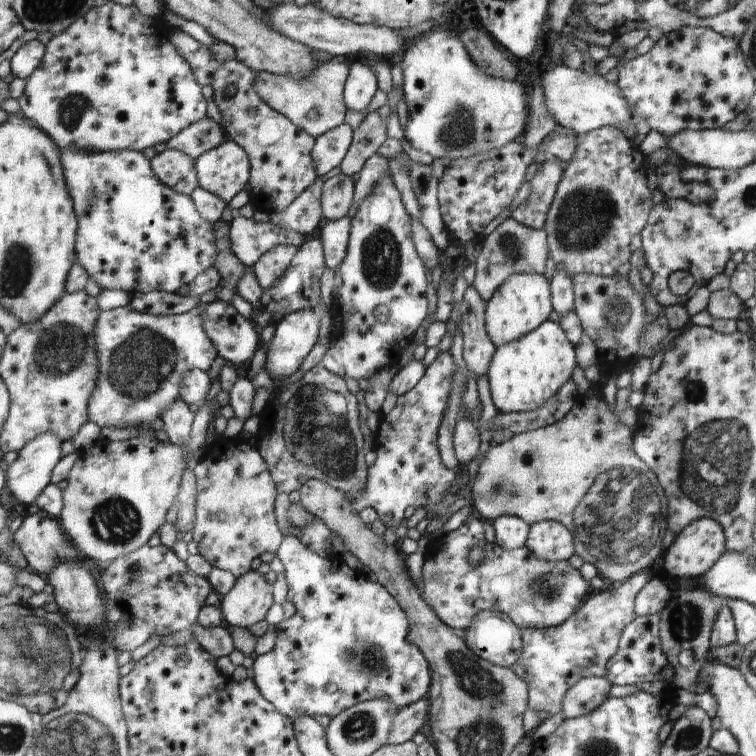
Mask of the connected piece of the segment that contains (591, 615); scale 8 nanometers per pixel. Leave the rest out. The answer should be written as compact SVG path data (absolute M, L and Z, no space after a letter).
M642 570L623 583L595 590L587 602L559 626L520 629L523 652L512 669L529 684L530 706L534 712L548 712L554 716L562 710L567 692L580 679L605 676L606 664L616 654L621 632L638 616L635 599L651 578L648 570Z

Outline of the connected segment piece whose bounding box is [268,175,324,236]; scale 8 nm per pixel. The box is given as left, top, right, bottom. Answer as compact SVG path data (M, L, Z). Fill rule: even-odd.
M318 175L284 210L269 214L268 220L283 229L312 234L324 221L321 209L322 178Z

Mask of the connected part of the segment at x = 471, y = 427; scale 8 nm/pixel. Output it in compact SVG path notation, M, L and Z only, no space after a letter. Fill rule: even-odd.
M465 416L453 429L453 447L460 466L466 467L480 454L479 446L478 426Z

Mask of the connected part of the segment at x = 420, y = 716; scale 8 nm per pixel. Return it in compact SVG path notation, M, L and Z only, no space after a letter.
M426 697L409 704L407 707L398 710L390 738L386 744L399 745L412 740L412 737L420 730L422 724L428 720L429 702Z

